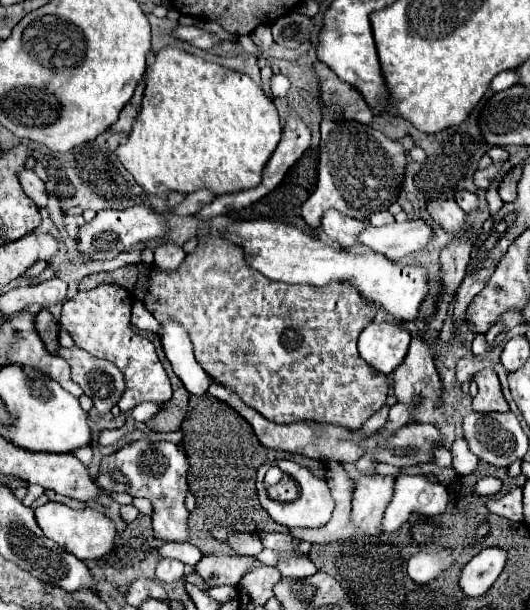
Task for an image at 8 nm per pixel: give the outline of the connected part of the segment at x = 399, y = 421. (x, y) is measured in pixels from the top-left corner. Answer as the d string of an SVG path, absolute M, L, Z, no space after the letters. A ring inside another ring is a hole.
M395 403L395 405L391 407L391 411L389 411L389 419L387 419L385 427L381 429L381 433L389 435L391 431L407 425L409 419L411 419L411 413L409 413L409 411L411 411L411 405L407 407L407 405L403 405L403 403Z

